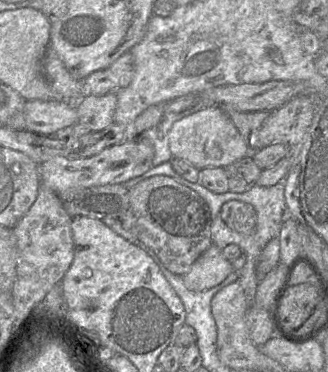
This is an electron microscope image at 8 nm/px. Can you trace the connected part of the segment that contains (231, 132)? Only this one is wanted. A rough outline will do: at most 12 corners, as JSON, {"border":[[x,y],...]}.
{"border":[[208,106],[173,123],[173,157],[226,167],[250,148],[226,112]]}

